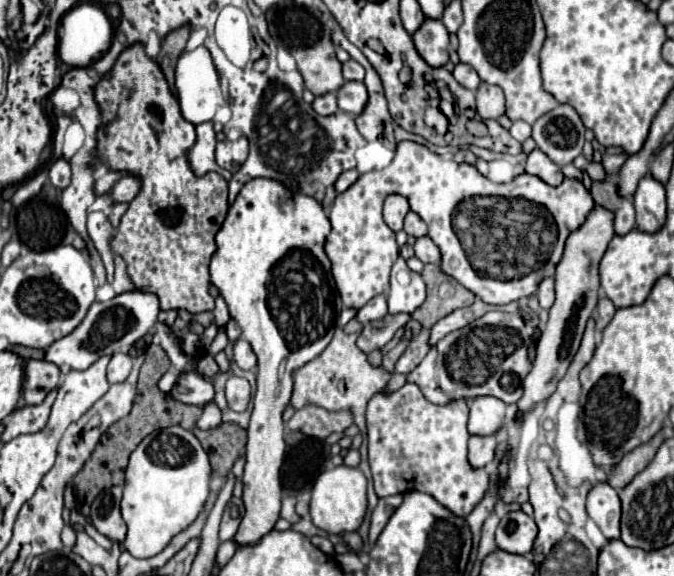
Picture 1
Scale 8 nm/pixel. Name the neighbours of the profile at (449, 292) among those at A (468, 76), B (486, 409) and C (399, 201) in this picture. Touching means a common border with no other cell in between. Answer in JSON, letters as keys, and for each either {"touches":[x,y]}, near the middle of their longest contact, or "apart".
{"A":"apart","B":"apart","C":"apart"}

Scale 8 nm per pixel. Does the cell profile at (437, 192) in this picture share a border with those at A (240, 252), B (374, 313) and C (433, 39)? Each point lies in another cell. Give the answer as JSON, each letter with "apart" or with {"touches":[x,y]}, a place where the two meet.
{"A":{"touches":[329,258]},"B":{"touches":[370,299]},"C":"apart"}

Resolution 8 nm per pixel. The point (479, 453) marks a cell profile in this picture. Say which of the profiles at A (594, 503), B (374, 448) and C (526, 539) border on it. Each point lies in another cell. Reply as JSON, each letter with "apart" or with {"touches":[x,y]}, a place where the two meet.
{"A":"apart","B":{"touches":[469,460]},"C":"apart"}

